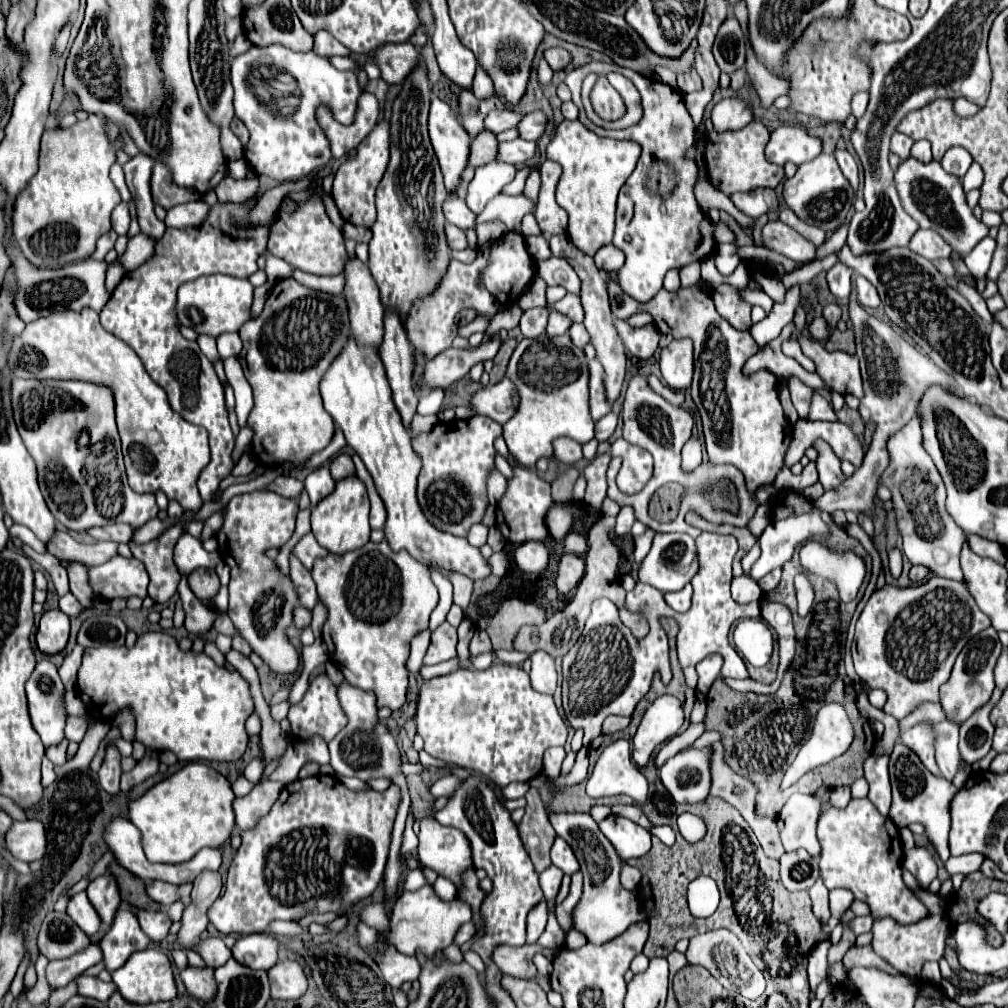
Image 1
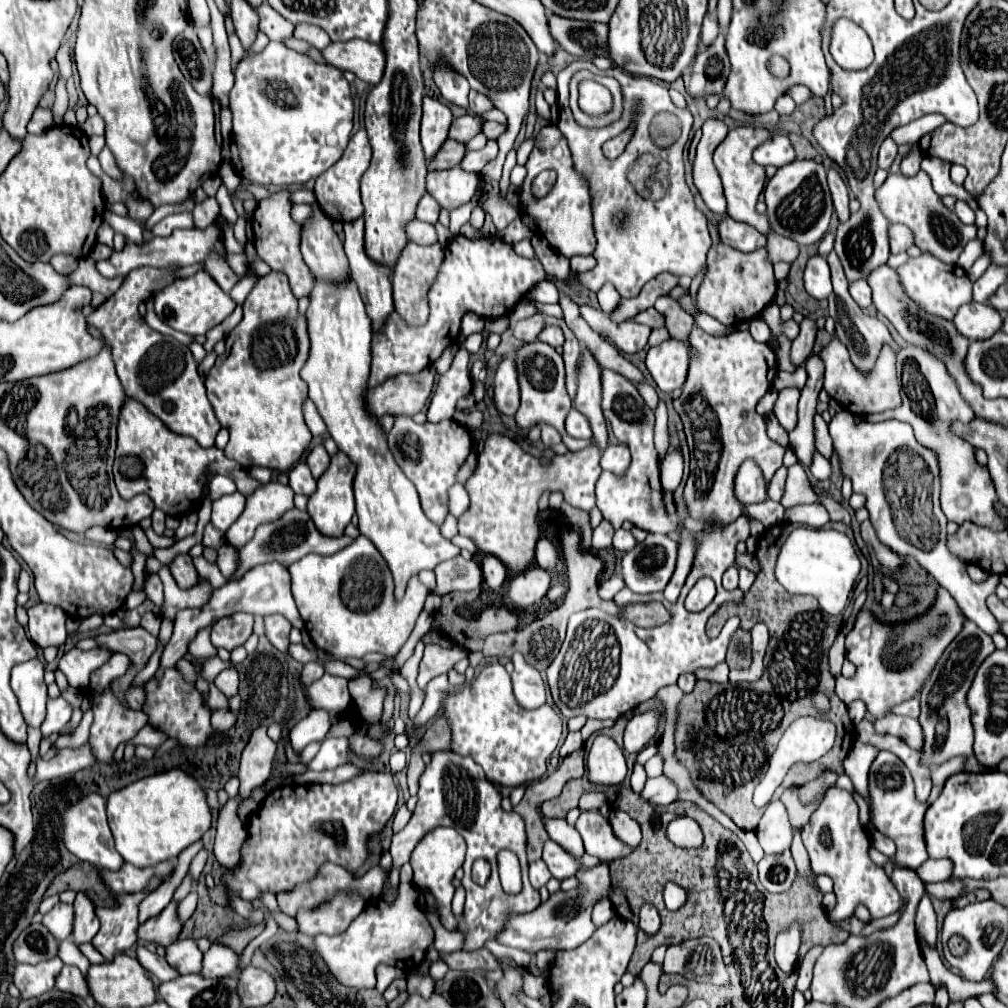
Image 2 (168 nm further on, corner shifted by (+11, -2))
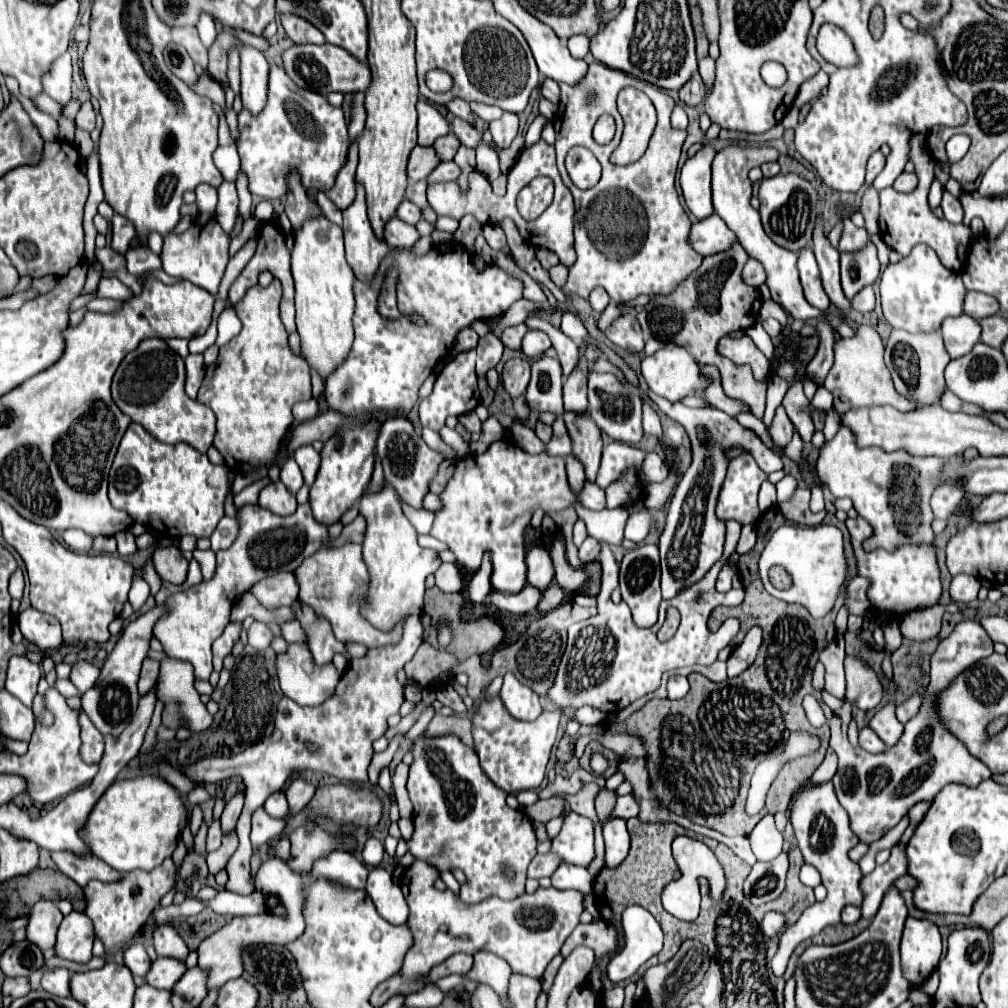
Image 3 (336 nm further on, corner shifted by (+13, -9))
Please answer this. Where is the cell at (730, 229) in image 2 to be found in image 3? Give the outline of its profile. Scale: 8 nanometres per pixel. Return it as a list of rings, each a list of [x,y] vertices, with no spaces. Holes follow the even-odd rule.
[[[717,214],[697,220],[689,230],[689,246],[693,246],[693,250],[697,250],[697,254],[701,256],[723,252],[735,240],[735,234],[725,226],[725,222]]]

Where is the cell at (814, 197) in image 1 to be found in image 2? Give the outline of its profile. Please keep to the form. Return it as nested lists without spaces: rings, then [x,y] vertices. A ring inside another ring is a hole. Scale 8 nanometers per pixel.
[[[795,159],[787,163],[775,173],[773,179],[767,181],[763,195],[767,203],[767,219],[779,235],[791,237],[799,245],[809,245],[821,241],[827,233],[833,215],[833,203],[823,163],[817,163],[813,159]]]

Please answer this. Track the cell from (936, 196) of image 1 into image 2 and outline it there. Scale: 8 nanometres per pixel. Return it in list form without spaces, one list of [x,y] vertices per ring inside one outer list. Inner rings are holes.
[[[919,171],[913,177],[905,177],[903,173],[891,173],[875,195],[883,215],[891,223],[907,225],[915,233],[915,245],[921,251],[931,251],[931,255],[935,255],[943,263],[957,263],[965,243],[977,237],[975,225],[965,225],[951,209],[943,205],[941,197],[933,191],[931,179],[925,171]]]

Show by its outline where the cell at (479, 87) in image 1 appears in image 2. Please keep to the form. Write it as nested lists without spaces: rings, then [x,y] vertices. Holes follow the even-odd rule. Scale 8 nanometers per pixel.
[[[471,91],[469,93],[469,109],[473,111],[473,113],[483,113],[483,111],[487,111],[487,109],[491,109],[493,105],[489,103],[489,99],[485,97],[485,95],[481,95],[481,93],[477,93],[477,91]]]

